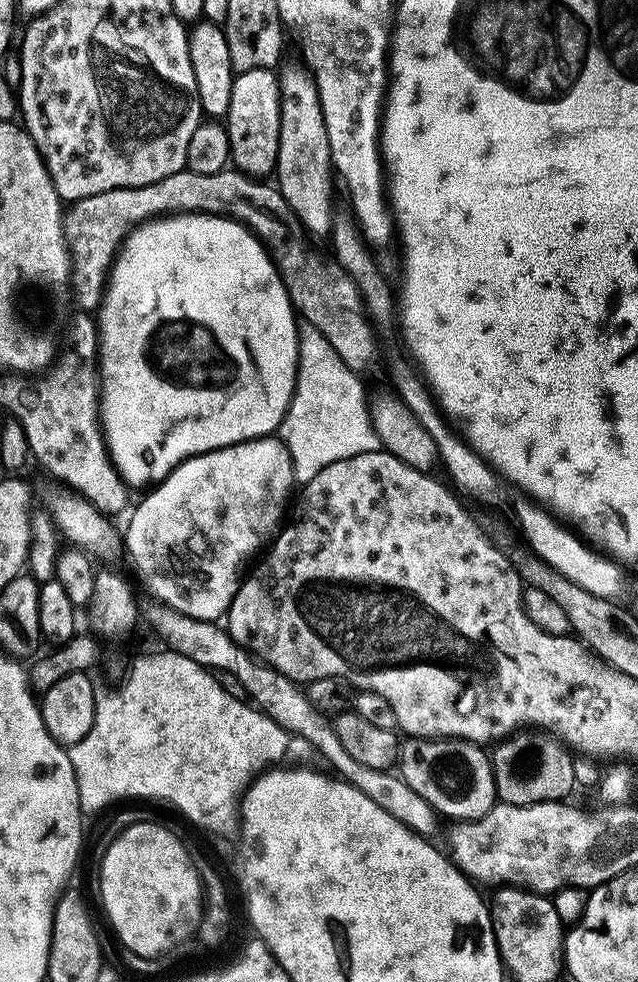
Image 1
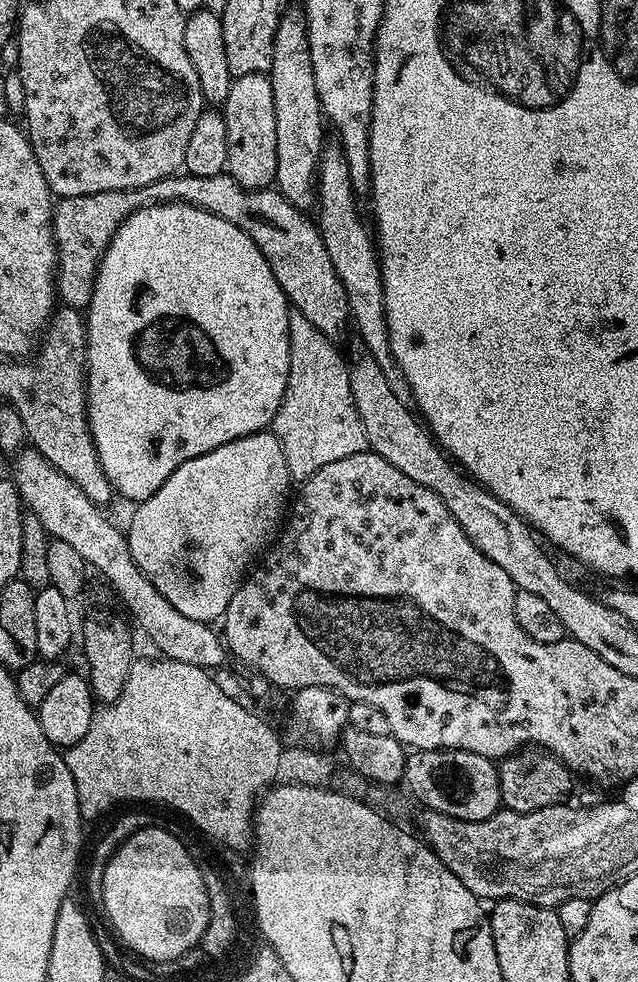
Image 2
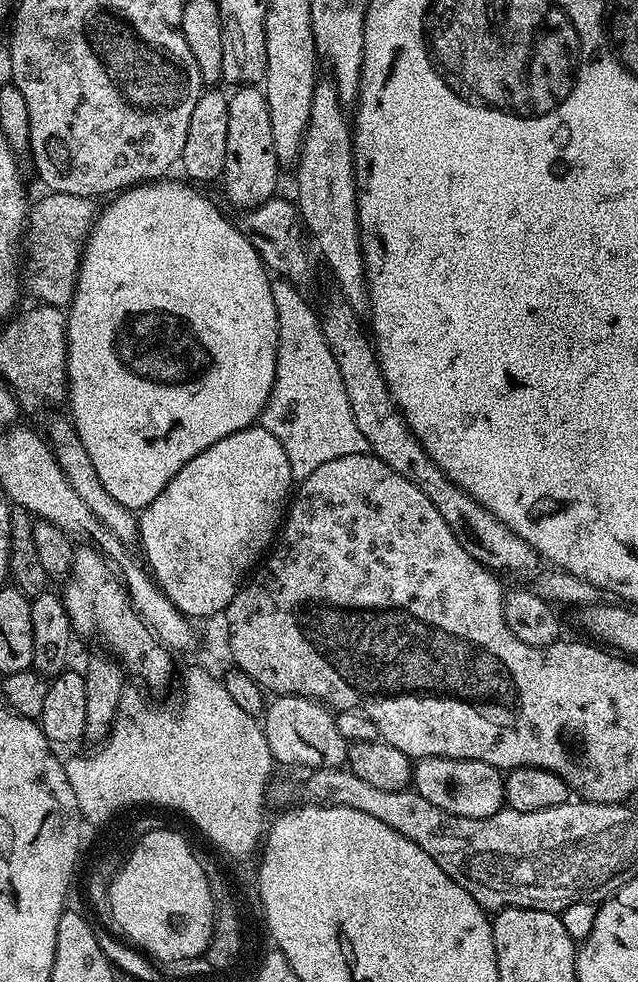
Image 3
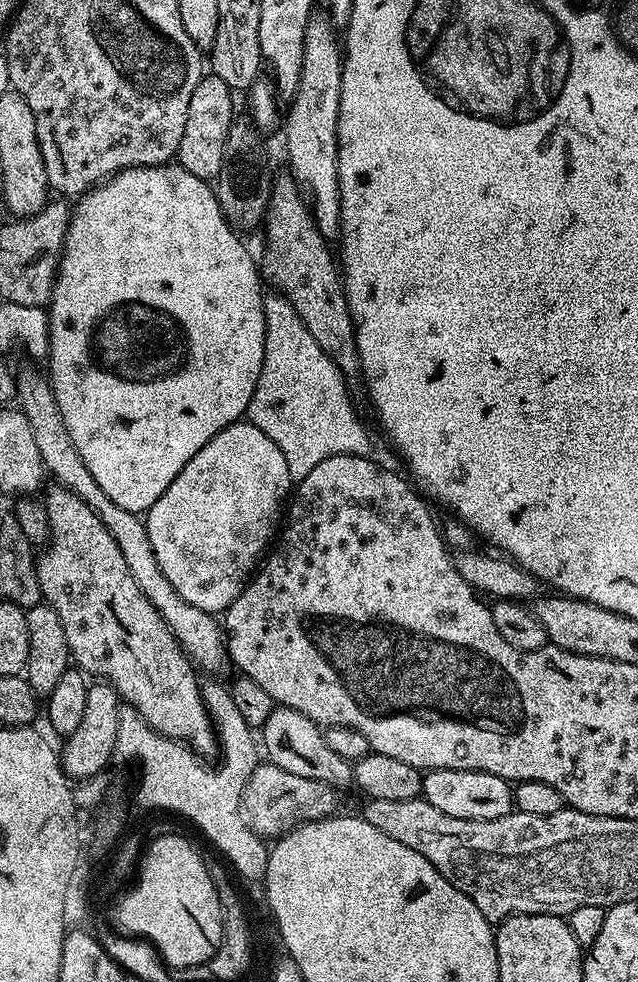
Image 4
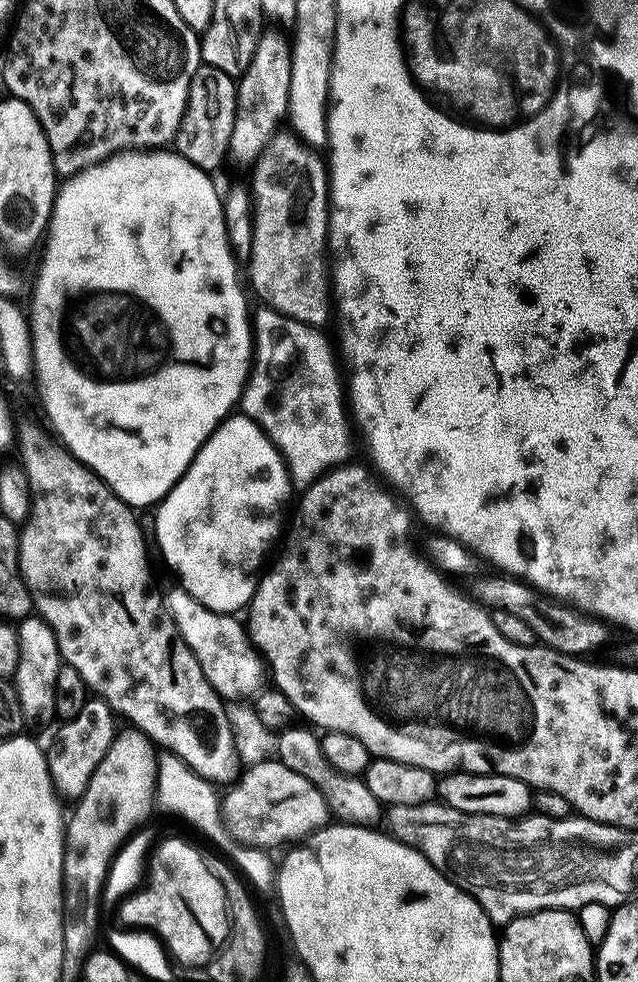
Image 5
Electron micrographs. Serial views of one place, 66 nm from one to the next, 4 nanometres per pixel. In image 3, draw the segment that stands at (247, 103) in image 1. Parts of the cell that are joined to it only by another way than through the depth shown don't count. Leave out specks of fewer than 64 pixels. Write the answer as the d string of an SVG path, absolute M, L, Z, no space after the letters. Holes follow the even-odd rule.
M240 86L228 96L228 125L226 126L226 162L222 185L236 210L257 208L277 195L276 183L280 180L282 165L274 154L274 134L270 130L270 110L263 91L256 86Z

